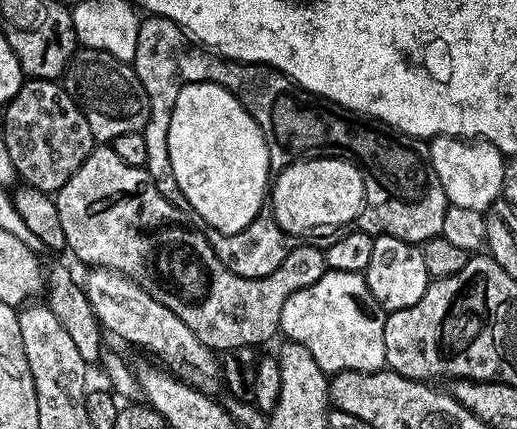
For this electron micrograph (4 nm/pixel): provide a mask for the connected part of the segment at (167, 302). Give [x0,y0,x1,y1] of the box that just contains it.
[55,145,327,352]

